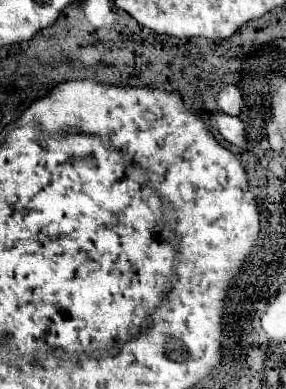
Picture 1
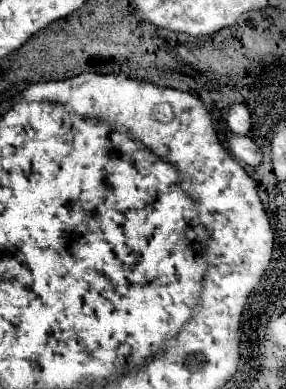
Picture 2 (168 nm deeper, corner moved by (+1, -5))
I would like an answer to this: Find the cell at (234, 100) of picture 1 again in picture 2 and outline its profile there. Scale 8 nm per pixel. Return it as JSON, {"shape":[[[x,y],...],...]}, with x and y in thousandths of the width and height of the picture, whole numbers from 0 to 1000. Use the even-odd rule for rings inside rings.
{"shape":[[[811,270],[804,285],[790,290],[790,316],[804,326],[811,342],[825,347],[867,347],[874,342],[874,326],[881,326],[881,311],[874,311],[874,290],[853,270]]]}

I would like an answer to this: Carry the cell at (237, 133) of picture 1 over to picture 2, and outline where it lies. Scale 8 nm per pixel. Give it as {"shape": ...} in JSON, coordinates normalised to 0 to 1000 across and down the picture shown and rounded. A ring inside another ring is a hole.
{"shape":[[[811,347],[797,357],[797,378],[804,378],[804,388],[811,388],[811,398],[825,409],[839,409],[846,419],[860,419],[874,429],[895,429],[895,424],[916,419],[916,393],[909,393],[909,383],[895,378],[895,368],[874,352]]]}

